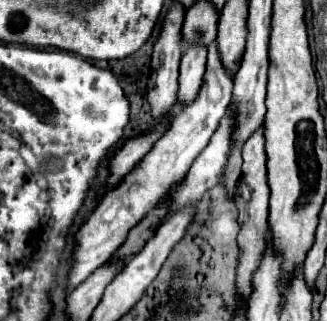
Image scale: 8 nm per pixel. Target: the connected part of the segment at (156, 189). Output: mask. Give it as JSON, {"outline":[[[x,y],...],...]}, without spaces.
{"outline":[[[216,42],[212,46],[208,46],[208,66],[206,66],[206,74],[204,74],[204,86],[200,88],[200,94],[196,96],[196,102],[192,102],[192,106],[188,106],[188,110],[180,110],[176,114],[176,118],[172,120],[170,128],[162,134],[162,138],[154,144],[154,148],[138,162],[138,166],[128,172],[124,176],[124,180],[110,190],[102,202],[96,206],[96,210],[92,212],[92,216],[88,218],[88,222],[80,228],[80,232],[76,234],[76,248],[74,248],[74,266],[70,268],[70,290],[74,290],[84,278],[88,278],[88,274],[92,274],[92,270],[96,270],[96,266],[102,266],[104,262],[108,262],[112,258],[112,254],[126,242],[128,232],[140,224],[150,210],[154,210],[160,202],[160,198],[164,198],[164,194],[168,194],[182,178],[184,174],[188,174],[188,168],[192,166],[192,162],[196,160],[196,156],[204,150],[204,146],[208,146],[212,132],[216,132],[220,120],[226,114],[226,108],[232,100],[232,78],[226,74],[220,58],[218,58],[218,50],[216,50]]]}

